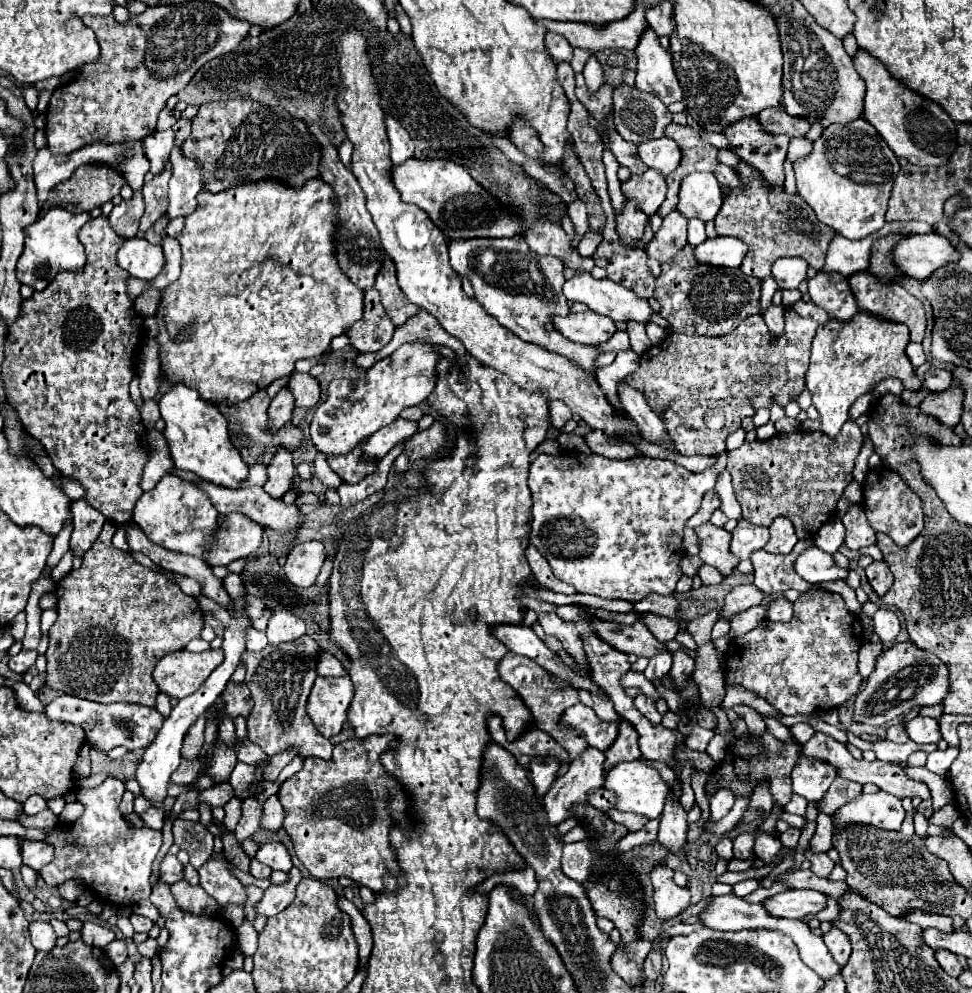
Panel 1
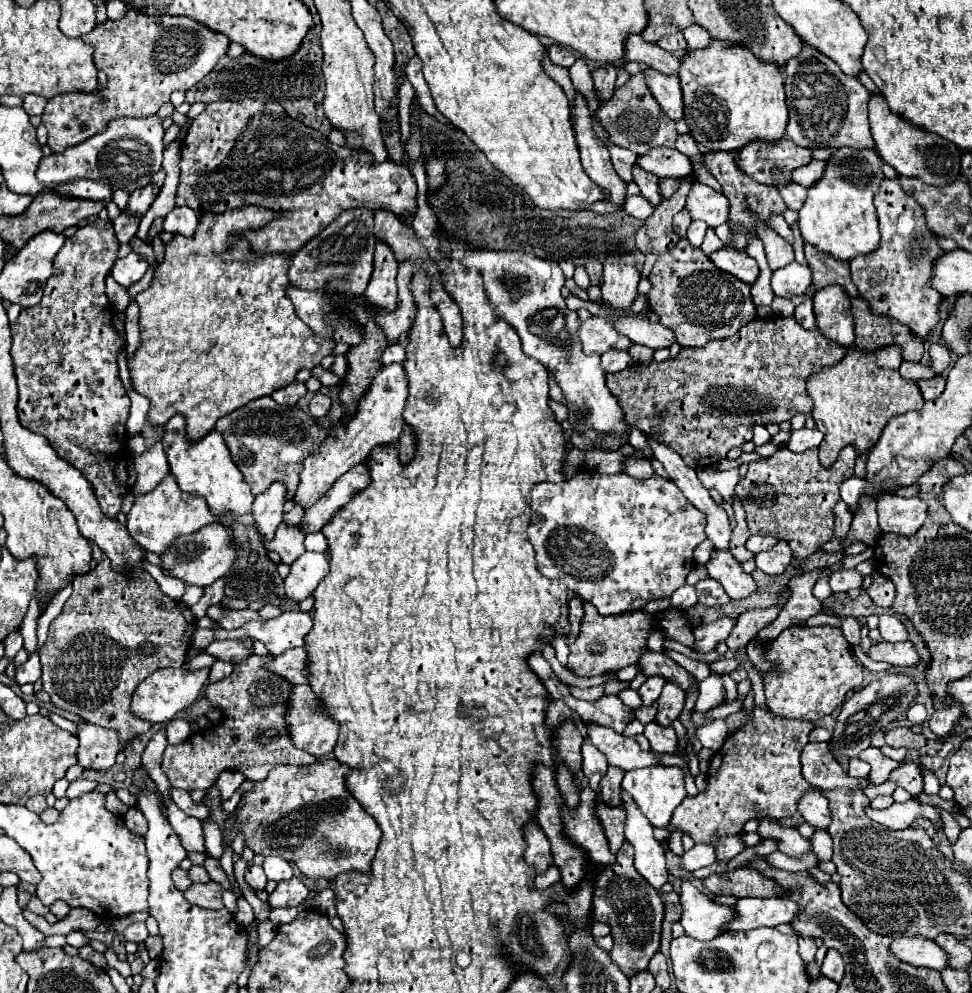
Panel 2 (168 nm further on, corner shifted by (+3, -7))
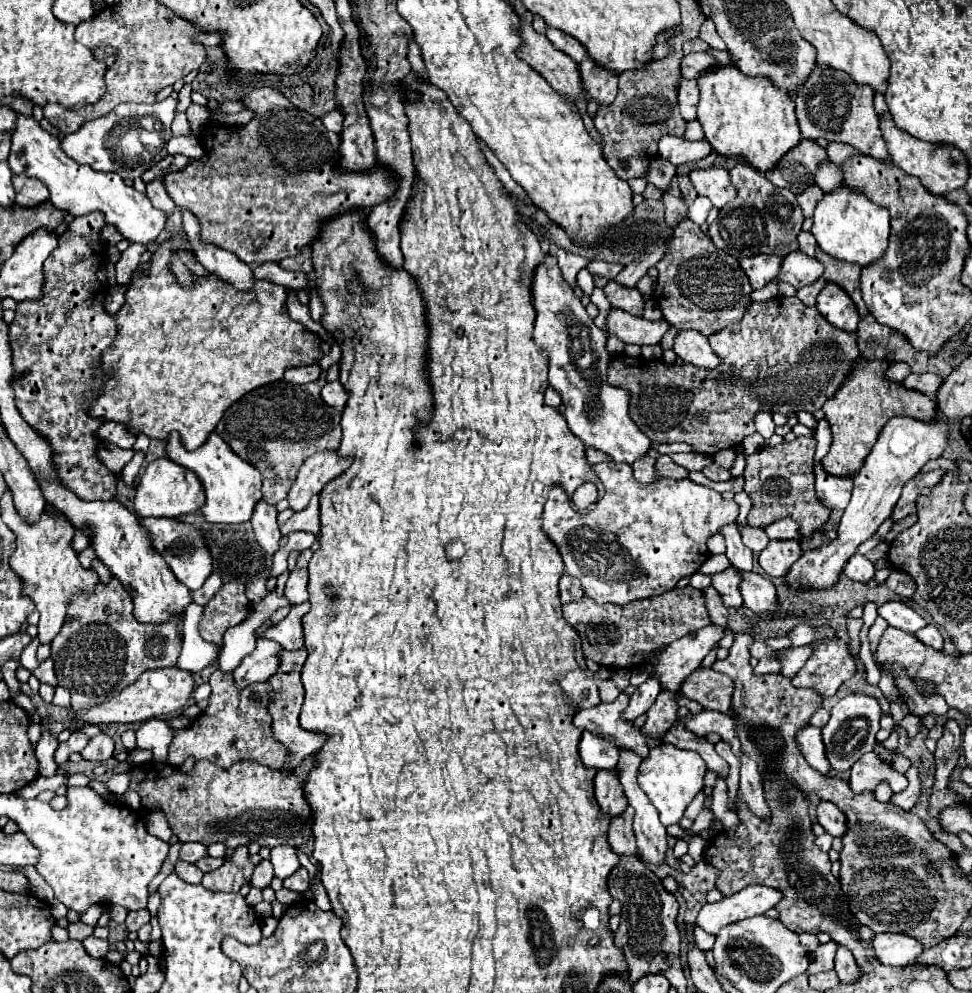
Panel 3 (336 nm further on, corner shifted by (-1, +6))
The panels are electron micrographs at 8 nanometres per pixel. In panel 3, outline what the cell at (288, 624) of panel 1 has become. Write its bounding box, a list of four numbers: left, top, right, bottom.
[262,603,310,651]

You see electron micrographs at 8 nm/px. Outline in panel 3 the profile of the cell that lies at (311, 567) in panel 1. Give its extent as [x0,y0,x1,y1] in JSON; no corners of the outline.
[284,549,312,605]

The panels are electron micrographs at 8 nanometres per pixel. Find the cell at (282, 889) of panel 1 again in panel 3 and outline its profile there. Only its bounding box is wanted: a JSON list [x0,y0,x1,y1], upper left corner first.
[284,867,310,893]

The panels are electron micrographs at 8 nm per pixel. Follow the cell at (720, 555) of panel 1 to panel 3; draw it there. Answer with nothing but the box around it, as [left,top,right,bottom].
[740,571,778,617]

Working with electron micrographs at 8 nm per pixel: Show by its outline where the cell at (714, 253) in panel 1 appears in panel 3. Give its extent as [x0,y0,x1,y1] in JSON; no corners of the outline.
[740,255,782,289]

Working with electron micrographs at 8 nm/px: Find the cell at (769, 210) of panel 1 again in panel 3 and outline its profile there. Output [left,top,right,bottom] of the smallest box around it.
[816,251,868,317]

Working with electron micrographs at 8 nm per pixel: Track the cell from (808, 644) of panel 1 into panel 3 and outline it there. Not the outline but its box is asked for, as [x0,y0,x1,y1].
[794,639,856,697]

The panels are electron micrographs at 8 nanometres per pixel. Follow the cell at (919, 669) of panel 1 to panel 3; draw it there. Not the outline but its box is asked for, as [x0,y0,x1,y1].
[822,693,880,773]

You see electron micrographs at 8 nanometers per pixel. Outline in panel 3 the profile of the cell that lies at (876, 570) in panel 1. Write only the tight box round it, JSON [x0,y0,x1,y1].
[886,569,916,599]

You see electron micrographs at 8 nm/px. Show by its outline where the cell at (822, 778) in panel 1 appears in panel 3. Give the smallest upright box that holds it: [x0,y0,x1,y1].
[818,801,846,837]

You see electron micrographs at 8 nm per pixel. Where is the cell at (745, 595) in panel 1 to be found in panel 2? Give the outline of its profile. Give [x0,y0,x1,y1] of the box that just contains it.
[694,616,736,652]

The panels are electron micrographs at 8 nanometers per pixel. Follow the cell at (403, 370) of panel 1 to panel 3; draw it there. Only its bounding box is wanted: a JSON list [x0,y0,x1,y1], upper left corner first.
[288,451,350,511]

